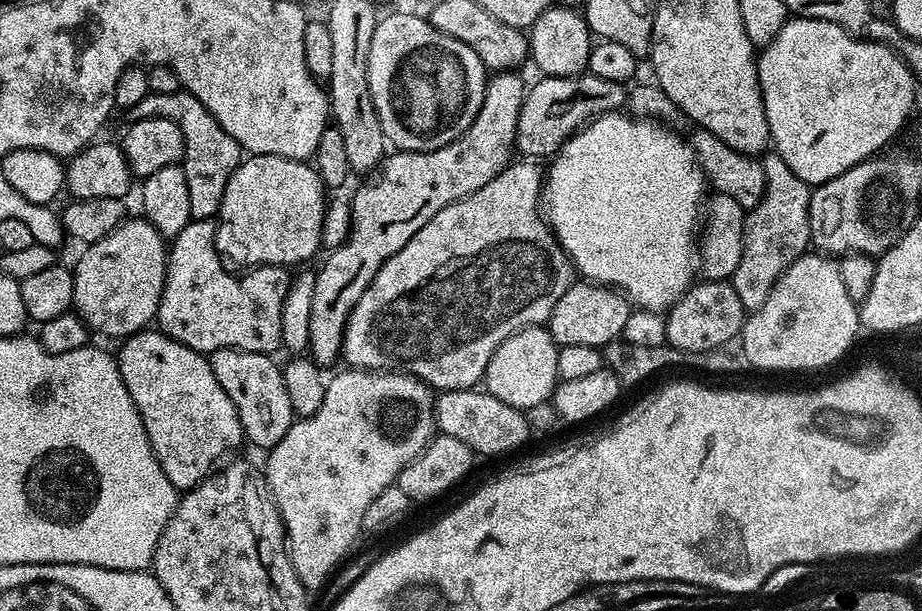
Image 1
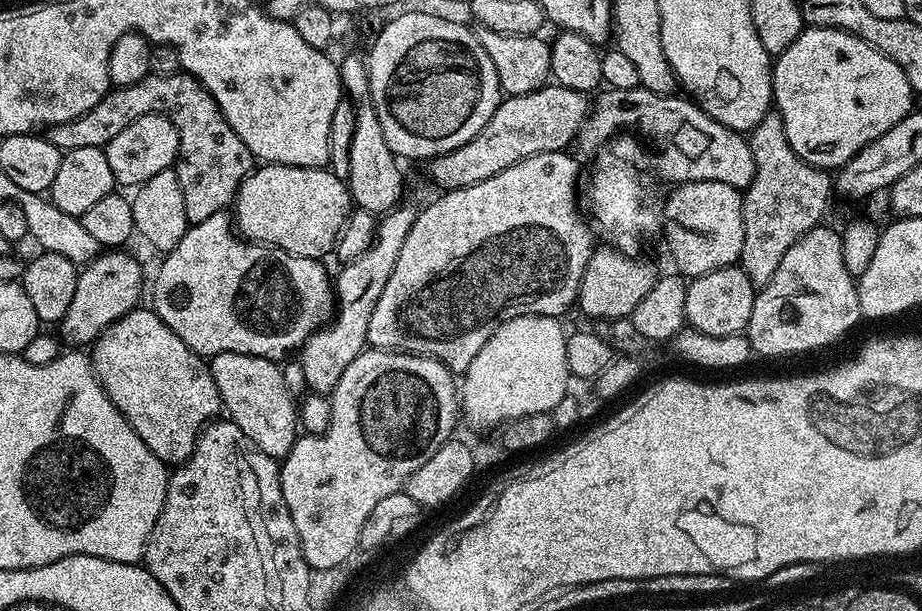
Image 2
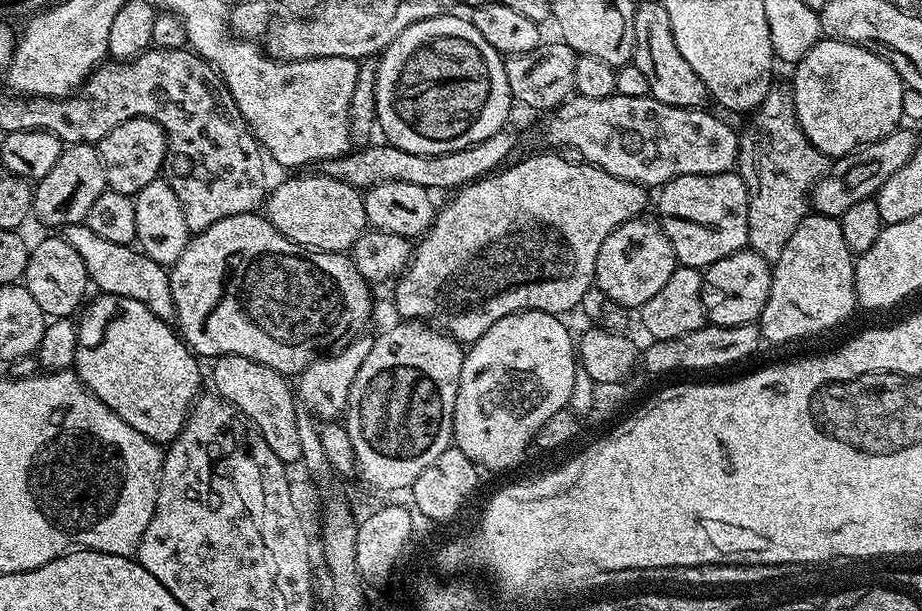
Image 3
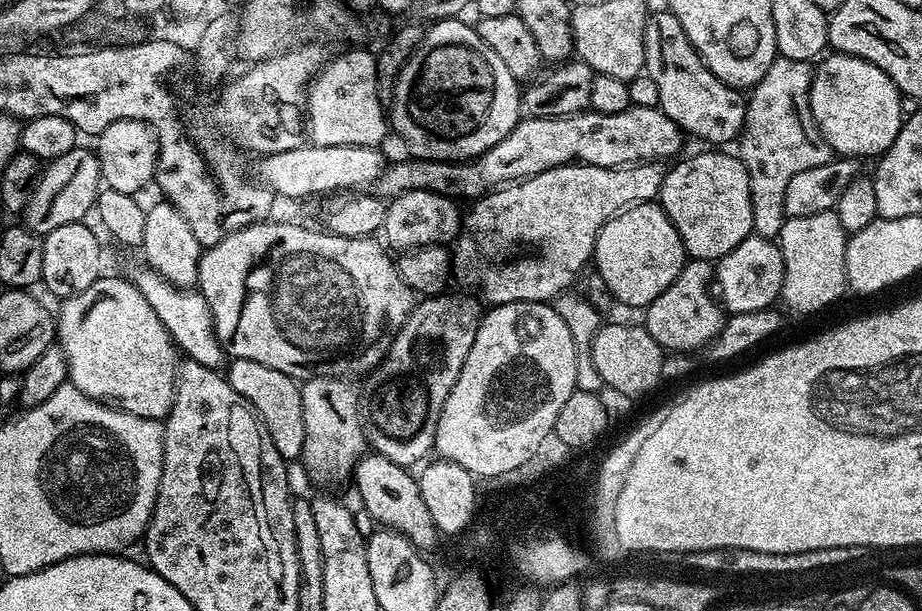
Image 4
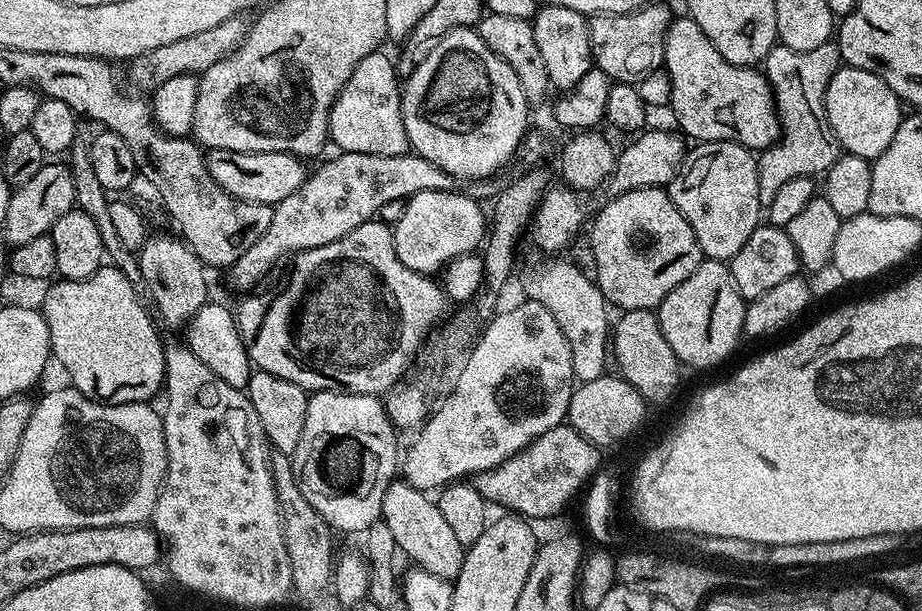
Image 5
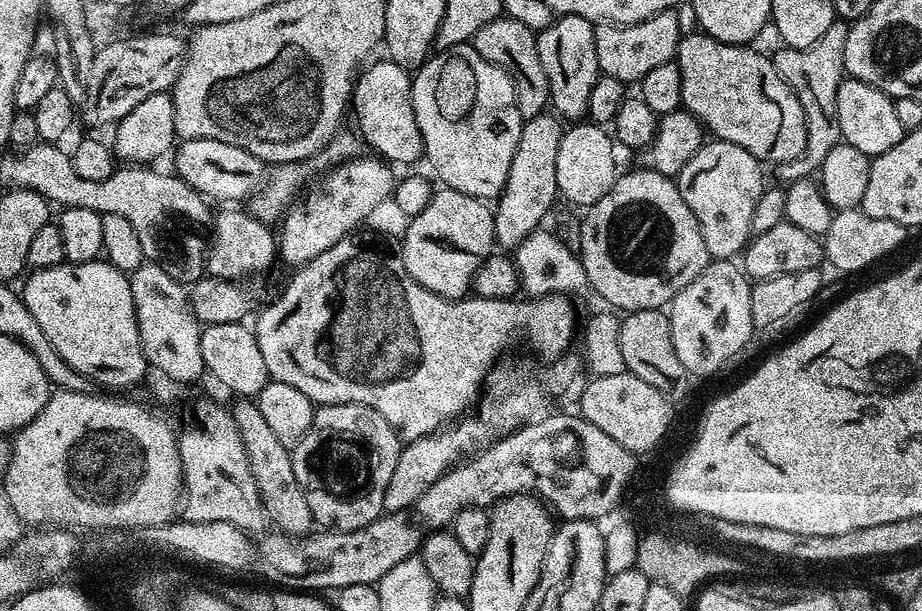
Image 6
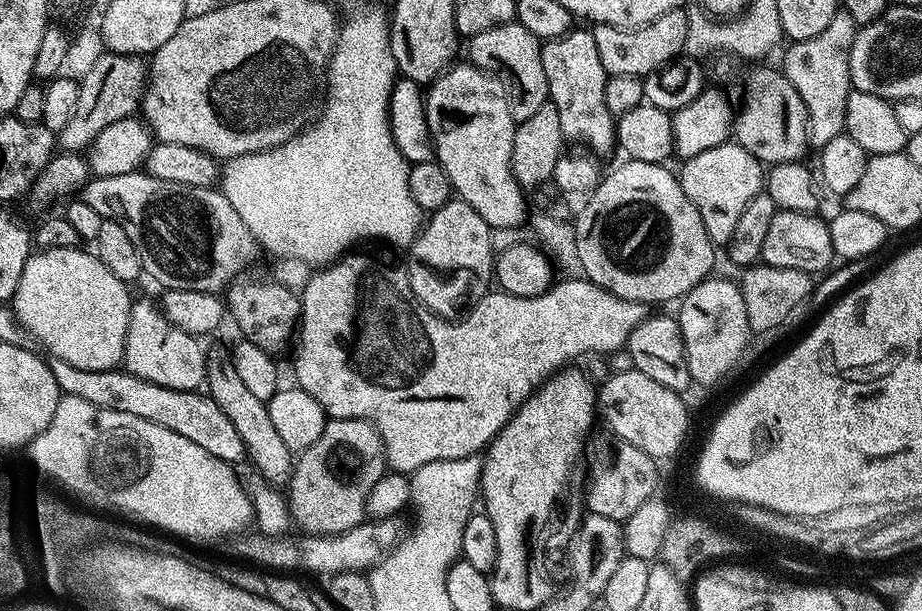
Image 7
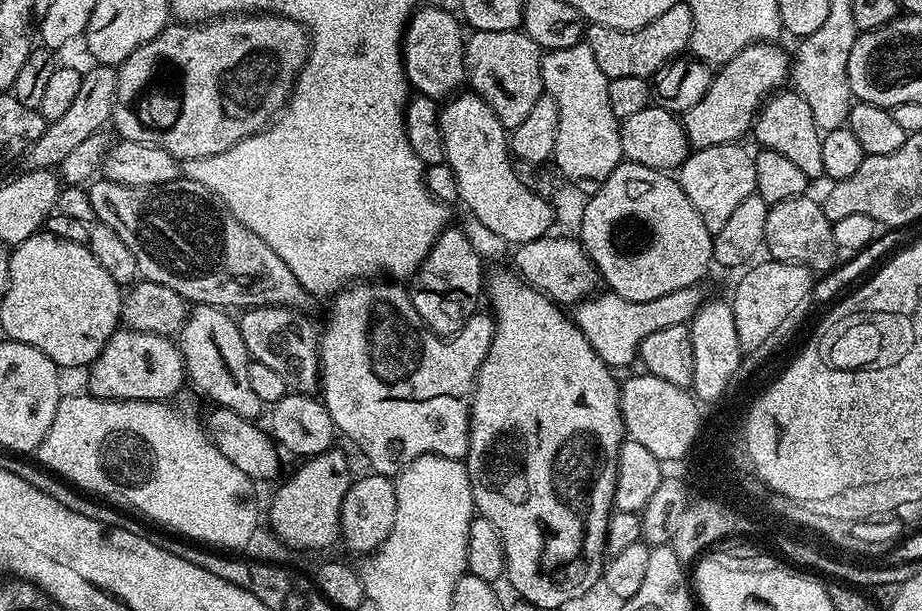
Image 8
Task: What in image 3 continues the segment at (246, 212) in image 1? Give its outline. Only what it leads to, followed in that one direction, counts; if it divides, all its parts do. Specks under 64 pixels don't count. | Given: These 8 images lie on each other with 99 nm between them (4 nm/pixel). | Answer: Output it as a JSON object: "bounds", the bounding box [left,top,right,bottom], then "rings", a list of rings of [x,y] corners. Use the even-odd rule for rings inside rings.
{"bounds":[266,174,369,253],"rings":[[[296,174],[293,180],[284,180],[276,189],[269,191],[266,196],[266,218],[269,222],[277,228],[286,238],[290,238],[295,244],[301,244],[303,248],[311,248],[314,252],[342,252],[347,253],[354,246],[354,242],[358,242],[358,238],[369,227],[368,219],[366,218],[366,206],[364,205],[364,197],[361,189],[356,188],[352,184],[342,182],[338,178],[333,176],[326,176],[323,174],[317,174],[317,176],[304,176],[308,174]]]}

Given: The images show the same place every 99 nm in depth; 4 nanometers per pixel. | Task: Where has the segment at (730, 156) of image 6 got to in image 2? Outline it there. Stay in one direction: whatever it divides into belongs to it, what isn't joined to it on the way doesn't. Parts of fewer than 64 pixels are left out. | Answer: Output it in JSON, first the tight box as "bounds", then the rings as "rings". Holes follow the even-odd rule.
{"bounds":[662,182,744,278],"rings":[[[686,182],[677,184],[671,189],[668,201],[662,212],[662,228],[664,224],[664,240],[668,243],[668,252],[676,263],[675,271],[681,277],[691,278],[710,274],[710,270],[718,270],[735,265],[742,254],[742,238],[744,237],[744,198],[741,189],[726,186],[726,182]]]}

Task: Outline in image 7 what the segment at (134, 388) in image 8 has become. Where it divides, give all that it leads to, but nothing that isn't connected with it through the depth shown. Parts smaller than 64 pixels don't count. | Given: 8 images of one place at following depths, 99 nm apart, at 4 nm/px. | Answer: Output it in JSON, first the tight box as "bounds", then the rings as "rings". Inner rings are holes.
{"bounds":[123,299,206,392],"rings":[[[133,299],[130,310],[130,326],[126,330],[126,350],[124,351],[123,367],[132,376],[142,378],[146,382],[154,382],[170,390],[186,390],[195,392],[206,380],[206,352],[200,349],[201,341],[191,336],[186,330],[174,326],[162,311],[161,305],[152,300]]]}

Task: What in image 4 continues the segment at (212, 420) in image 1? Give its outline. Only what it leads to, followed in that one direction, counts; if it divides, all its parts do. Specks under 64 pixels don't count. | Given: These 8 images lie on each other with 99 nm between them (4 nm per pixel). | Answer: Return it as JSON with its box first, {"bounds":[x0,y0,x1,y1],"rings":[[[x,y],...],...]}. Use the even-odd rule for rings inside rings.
{"bounds":[58,274,178,421],"rings":[[[108,274],[101,275],[100,279],[94,282],[94,286],[86,286],[86,290],[82,290],[77,296],[67,297],[61,304],[64,305],[60,308],[60,316],[58,312],[58,343],[66,354],[70,383],[78,390],[82,390],[82,394],[86,394],[91,400],[96,400],[100,404],[106,404],[110,408],[121,408],[124,412],[138,414],[142,418],[163,421],[172,408],[174,394],[176,393],[178,349],[172,342],[172,335],[162,326],[158,314],[154,314],[150,302],[146,302],[146,298],[142,298],[140,291],[132,285],[131,279],[124,277],[123,280],[120,276],[108,276]]]}

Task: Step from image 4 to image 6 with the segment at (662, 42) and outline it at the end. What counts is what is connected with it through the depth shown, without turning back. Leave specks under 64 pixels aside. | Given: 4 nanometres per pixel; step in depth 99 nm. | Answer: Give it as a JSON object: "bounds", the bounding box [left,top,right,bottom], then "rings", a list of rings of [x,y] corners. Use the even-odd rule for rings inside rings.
{"bounds":[674,30,808,166],"rings":[[[703,30],[681,35],[674,61],[682,74],[680,103],[683,111],[697,116],[715,139],[742,146],[744,150],[754,154],[757,160],[766,164],[774,162],[779,166],[804,154],[808,127],[794,90],[790,90],[790,86],[778,74],[771,59],[754,49],[755,47],[743,44],[724,44],[721,40],[706,35]]]}

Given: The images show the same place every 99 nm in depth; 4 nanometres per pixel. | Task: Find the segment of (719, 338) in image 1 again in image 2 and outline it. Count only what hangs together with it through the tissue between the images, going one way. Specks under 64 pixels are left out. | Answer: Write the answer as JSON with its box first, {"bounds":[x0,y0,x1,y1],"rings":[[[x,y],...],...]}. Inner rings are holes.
{"bounds":[684,266,758,336],"rings":[[[729,266],[710,270],[710,274],[691,277],[687,286],[684,315],[687,327],[711,336],[735,336],[747,329],[758,289],[750,282],[743,268]]]}

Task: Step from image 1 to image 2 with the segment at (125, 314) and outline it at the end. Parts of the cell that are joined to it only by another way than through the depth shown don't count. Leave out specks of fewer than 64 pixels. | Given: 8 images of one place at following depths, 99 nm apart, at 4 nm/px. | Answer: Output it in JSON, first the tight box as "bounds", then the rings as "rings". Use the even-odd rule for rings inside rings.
{"bounds":[58,250,146,350],"rings":[[[104,250],[104,251],[101,251],[99,256],[95,256],[90,261],[89,264],[85,264],[85,265],[83,265],[83,267],[81,267],[79,269],[78,286],[74,286],[74,299],[72,299],[72,301],[70,302],[70,307],[68,307],[68,309],[66,310],[66,314],[64,315],[64,317],[62,317],[62,319],[60,320],[59,325],[58,325],[58,335],[61,339],[61,341],[63,341],[63,343],[65,345],[67,345],[67,347],[69,349],[72,349],[72,350],[87,349],[89,346],[96,343],[96,340],[99,338],[99,336],[102,335],[102,333],[104,331],[106,331],[106,329],[108,329],[111,326],[111,324],[121,320],[121,318],[123,318],[127,312],[132,312],[132,311],[134,311],[134,309],[136,309],[136,307],[141,303],[140,295],[142,295],[143,292],[145,295],[146,284],[145,284],[145,288],[144,288],[144,272],[142,269],[140,269],[139,262],[136,261],[135,258],[132,257],[130,253],[128,253],[128,250]]]}

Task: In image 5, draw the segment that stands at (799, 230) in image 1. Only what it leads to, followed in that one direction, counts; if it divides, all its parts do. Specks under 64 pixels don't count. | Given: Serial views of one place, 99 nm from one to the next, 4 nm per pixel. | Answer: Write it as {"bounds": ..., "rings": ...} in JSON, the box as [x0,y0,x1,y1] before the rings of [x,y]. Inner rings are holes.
{"bounds":[756,42,842,205],"rings":[[[836,42],[817,46],[814,50],[790,50],[777,43],[768,51],[768,57],[762,62],[762,71],[768,77],[768,86],[776,101],[782,131],[775,144],[759,153],[756,162],[761,205],[769,204],[790,178],[819,177],[842,155],[824,105],[826,86],[841,67],[840,45]]]}

